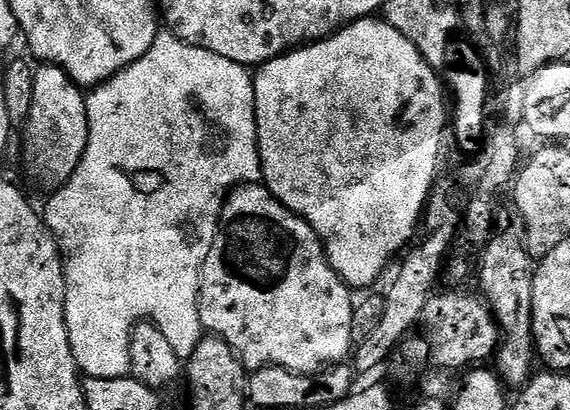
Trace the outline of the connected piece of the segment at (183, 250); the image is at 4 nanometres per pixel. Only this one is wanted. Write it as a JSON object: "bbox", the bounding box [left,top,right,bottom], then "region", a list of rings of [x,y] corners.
{"bbox":[42,32,264,379],"region":[[[157,32],[156,42],[150,47],[150,51],[146,51],[146,55],[142,55],[142,59],[138,59],[130,67],[126,67],[120,73],[115,73],[109,81],[104,81],[101,85],[95,86],[87,94],[88,103],[88,142],[86,143],[86,151],[82,155],[82,159],[78,163],[78,167],[74,171],[74,175],[70,175],[70,179],[61,185],[59,189],[51,194],[52,197],[48,201],[48,206],[43,206],[42,216],[47,221],[48,226],[52,229],[52,234],[60,242],[61,250],[66,254],[64,257],[64,314],[66,315],[66,331],[70,335],[70,347],[74,351],[74,359],[76,360],[76,368],[80,370],[84,377],[97,377],[98,379],[118,379],[119,377],[129,376],[132,360],[130,359],[130,335],[132,329],[139,321],[152,321],[162,331],[162,335],[166,335],[166,340],[170,342],[170,347],[174,347],[174,351],[178,351],[181,359],[187,359],[194,355],[194,351],[198,347],[198,343],[206,336],[206,330],[202,322],[200,322],[200,272],[206,263],[206,255],[210,255],[210,247],[214,247],[214,239],[220,234],[222,228],[222,218],[224,215],[224,202],[228,200],[229,193],[238,185],[245,183],[256,183],[263,178],[264,172],[260,166],[260,148],[258,147],[258,123],[256,122],[256,104],[254,103],[254,77],[245,66],[234,63],[230,59],[222,59],[222,55],[214,55],[214,51],[206,51],[202,47],[194,47],[185,41],[179,41],[170,32]]]}

